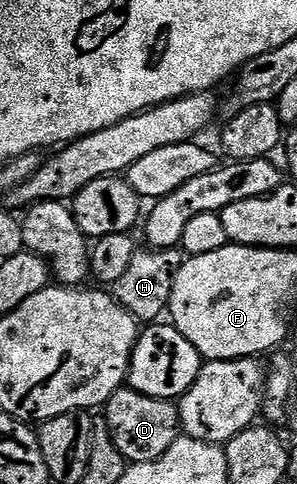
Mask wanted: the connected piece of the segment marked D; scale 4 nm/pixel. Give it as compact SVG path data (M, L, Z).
M124 387L107 401L105 412L109 435L128 463L145 463L165 455L165 451L169 451L181 436L179 406L175 401L141 395L141 391Z

